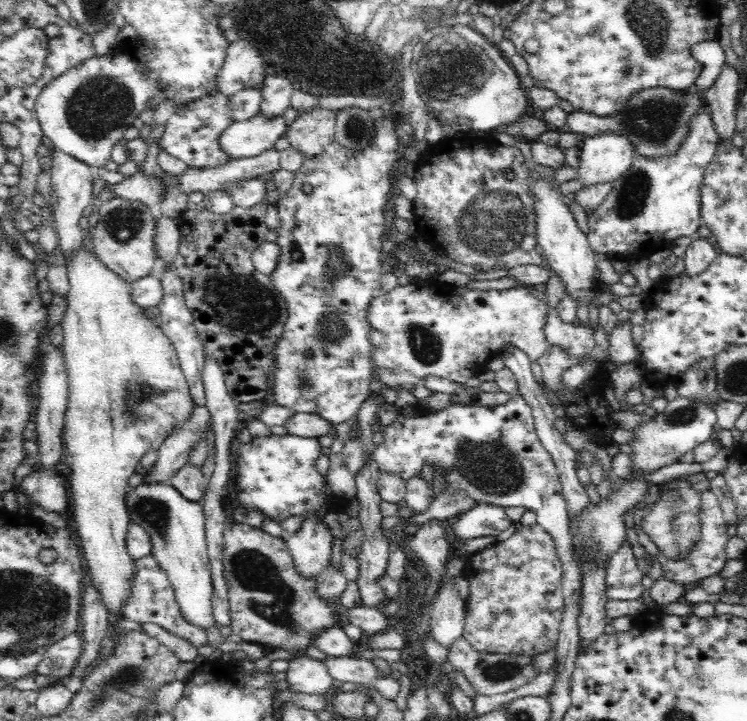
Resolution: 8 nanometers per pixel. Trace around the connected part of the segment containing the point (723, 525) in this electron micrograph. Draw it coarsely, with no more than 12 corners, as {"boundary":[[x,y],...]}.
{"boundary":[[712,491],[699,494],[701,535],[674,560],[664,579],[685,584],[720,574],[729,524]]}

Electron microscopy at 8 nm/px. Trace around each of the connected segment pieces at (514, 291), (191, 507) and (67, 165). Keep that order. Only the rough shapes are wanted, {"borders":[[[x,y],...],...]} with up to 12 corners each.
{"borders":[[[437,280],[369,302],[372,374],[412,392],[549,348],[541,287]],[[136,480],[125,505],[184,621],[215,624],[201,503]],[[54,150],[55,225],[67,260],[82,247],[79,226],[93,197],[92,168]]]}

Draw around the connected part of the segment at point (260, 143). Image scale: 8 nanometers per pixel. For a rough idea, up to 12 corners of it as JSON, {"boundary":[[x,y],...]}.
{"boundary":[[258,113],[220,134],[225,156],[252,158],[275,149],[288,125]]}

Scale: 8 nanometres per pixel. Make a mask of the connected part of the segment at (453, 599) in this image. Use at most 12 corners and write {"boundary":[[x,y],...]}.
{"boundary":[[454,579],[433,597],[430,633],[447,651],[463,637],[466,600]]}

